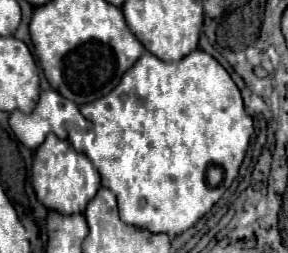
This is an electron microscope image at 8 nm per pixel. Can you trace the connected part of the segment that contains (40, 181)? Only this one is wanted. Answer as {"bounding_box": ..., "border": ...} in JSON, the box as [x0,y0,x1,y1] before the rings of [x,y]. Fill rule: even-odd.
{"bounding_box":[31,134,101,216],"border":[[[49,134],[47,140],[43,142],[43,146],[39,146],[35,150],[31,174],[33,174],[31,180],[33,180],[37,200],[45,208],[55,210],[59,214],[67,214],[67,216],[83,214],[87,202],[97,194],[97,190],[101,186],[99,172],[95,170],[91,160],[85,154],[75,152],[67,140],[55,138],[55,134]]]}

